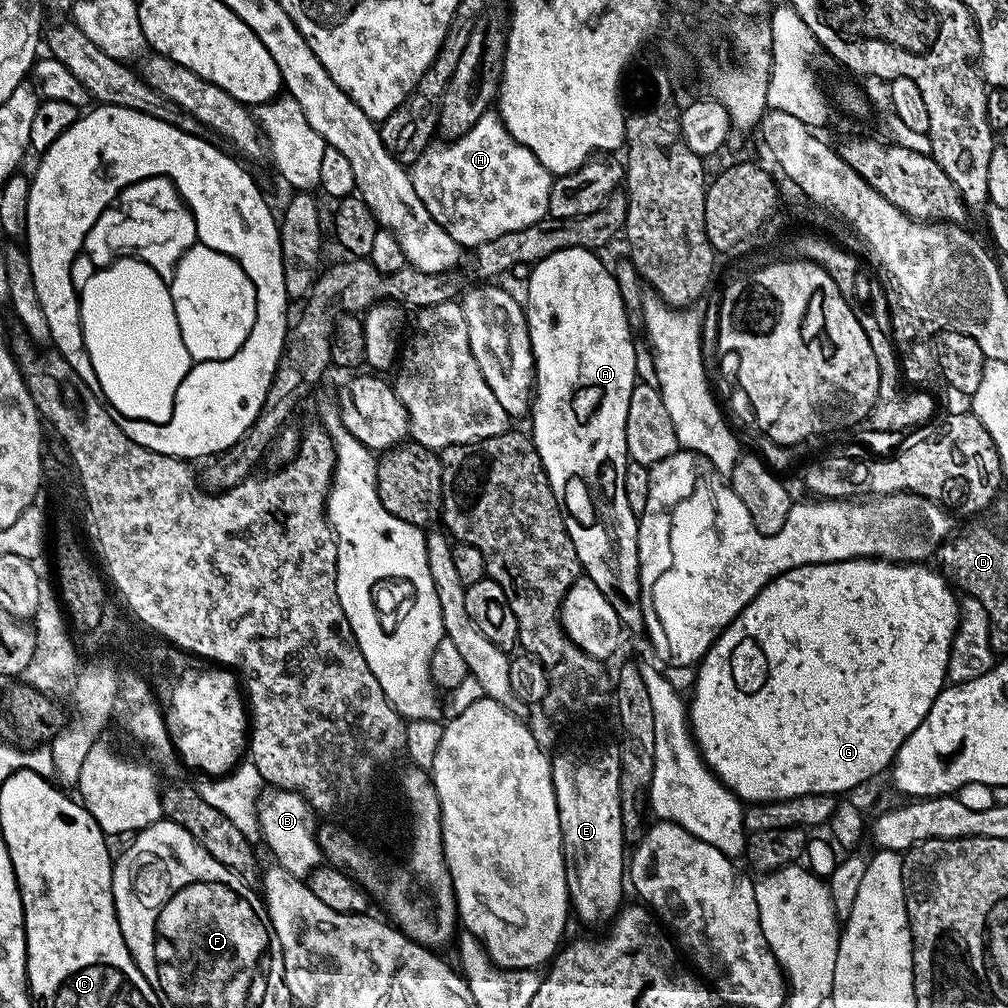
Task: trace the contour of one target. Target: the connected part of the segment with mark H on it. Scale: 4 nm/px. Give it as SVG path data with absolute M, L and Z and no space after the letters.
M489 110L470 126L461 136L455 137L449 148L436 148L429 146L415 164L411 165L410 175L416 183L418 198L430 210L430 218L438 222L465 249L475 249L477 245L490 242L499 235L510 234L522 230L526 226L534 226L538 221L548 216L548 203L550 190L554 179L552 173L538 162L532 149L519 144L512 137L511 127L506 123L505 117L499 111Z

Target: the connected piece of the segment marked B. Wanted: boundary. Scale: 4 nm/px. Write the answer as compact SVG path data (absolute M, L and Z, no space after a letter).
M272 790L259 801L259 835L264 836L264 844L272 851L277 865L285 868L292 876L306 878L315 868L321 867L322 849L318 839L318 827L312 821L314 809L299 792Z

